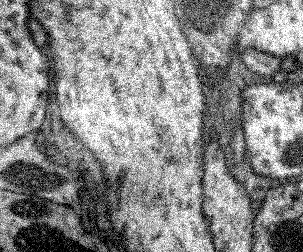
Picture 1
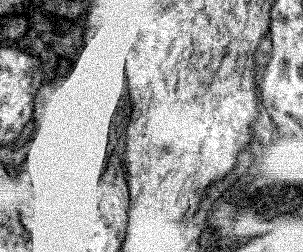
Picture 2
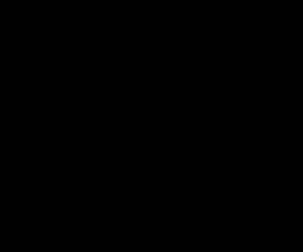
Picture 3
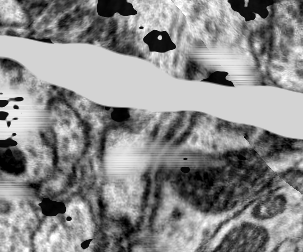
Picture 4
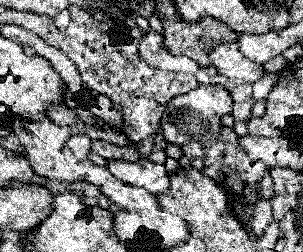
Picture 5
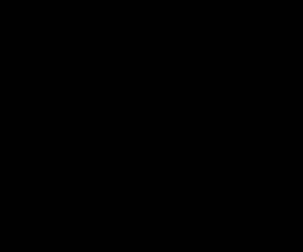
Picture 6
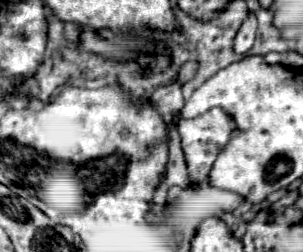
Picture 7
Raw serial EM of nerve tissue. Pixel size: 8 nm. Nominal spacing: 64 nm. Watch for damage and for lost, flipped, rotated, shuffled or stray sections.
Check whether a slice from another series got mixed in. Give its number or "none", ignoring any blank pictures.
5

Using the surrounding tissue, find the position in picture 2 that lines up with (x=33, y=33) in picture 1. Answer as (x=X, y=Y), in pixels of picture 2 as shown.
(x=268, y=51)

